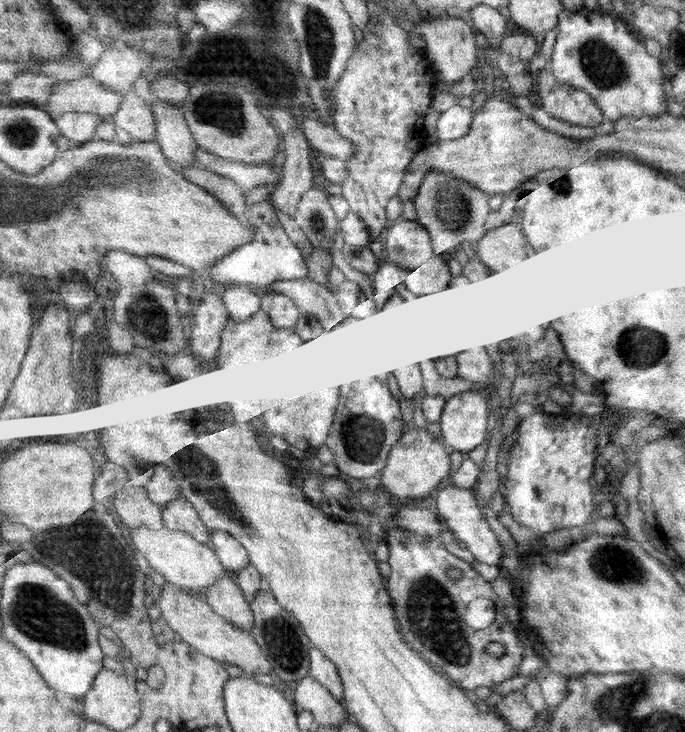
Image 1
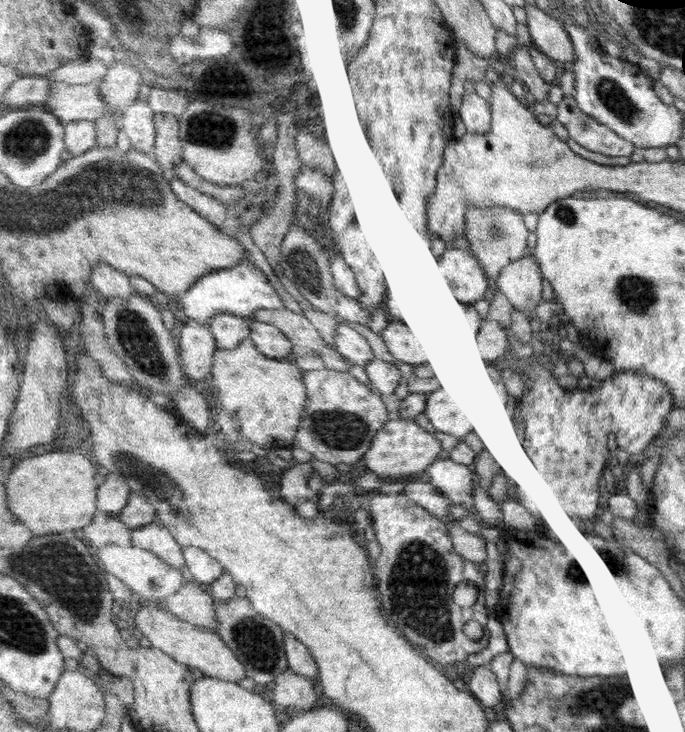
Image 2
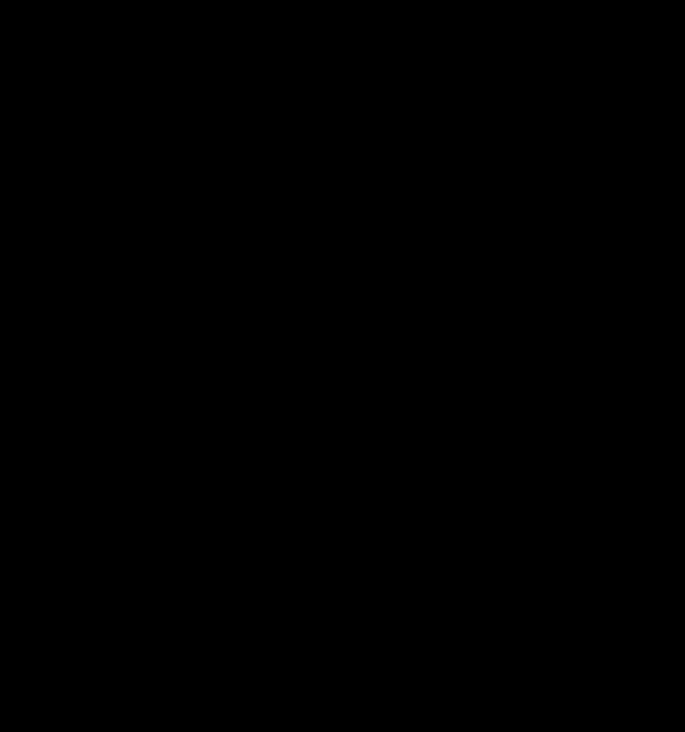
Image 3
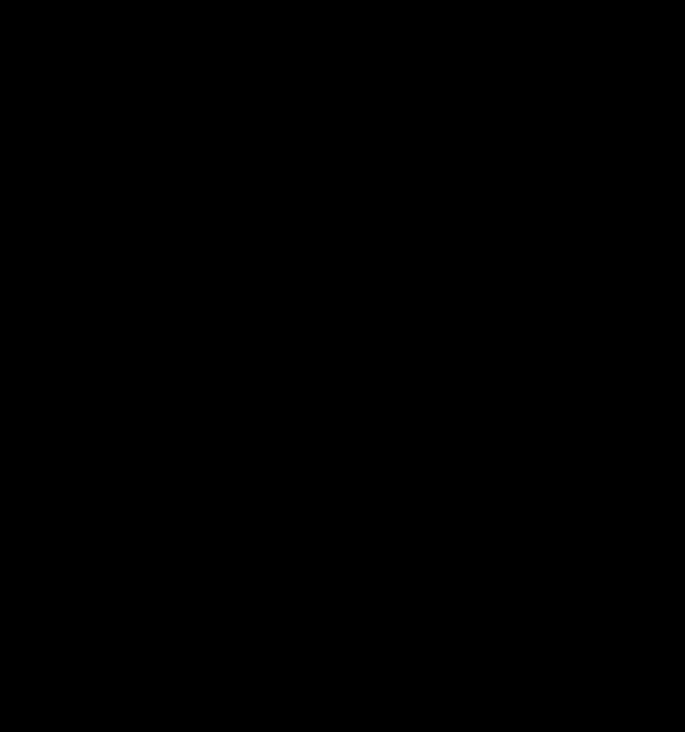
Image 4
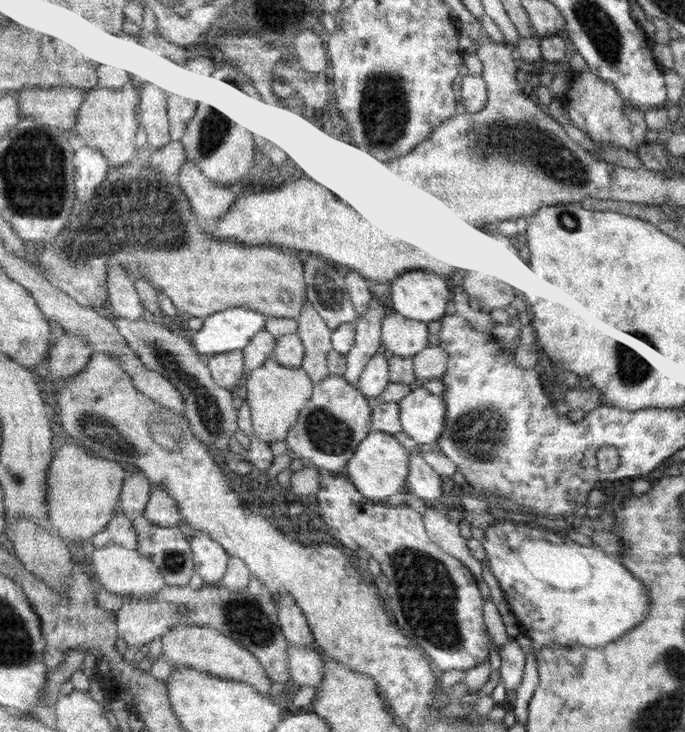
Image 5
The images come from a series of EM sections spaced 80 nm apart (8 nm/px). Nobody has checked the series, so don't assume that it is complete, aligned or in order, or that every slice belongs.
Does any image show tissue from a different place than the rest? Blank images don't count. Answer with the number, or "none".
none

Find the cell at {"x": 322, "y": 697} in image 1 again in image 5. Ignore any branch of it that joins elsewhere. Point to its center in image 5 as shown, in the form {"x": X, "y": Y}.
{"x": 307, "y": 669}

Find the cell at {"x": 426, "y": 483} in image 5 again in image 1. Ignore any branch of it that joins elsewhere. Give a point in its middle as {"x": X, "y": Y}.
{"x": 459, "y": 507}

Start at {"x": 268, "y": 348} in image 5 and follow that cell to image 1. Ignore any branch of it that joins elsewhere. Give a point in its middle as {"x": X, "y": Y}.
{"x": 244, "y": 304}

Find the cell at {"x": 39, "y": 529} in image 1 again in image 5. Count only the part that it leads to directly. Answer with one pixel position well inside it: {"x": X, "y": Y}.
{"x": 86, "y": 494}

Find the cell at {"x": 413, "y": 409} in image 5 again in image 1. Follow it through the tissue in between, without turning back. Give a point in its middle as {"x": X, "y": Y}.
{"x": 463, "y": 423}

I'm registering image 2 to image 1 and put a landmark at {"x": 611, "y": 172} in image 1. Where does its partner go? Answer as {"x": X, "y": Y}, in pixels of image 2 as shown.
{"x": 613, "y": 203}

